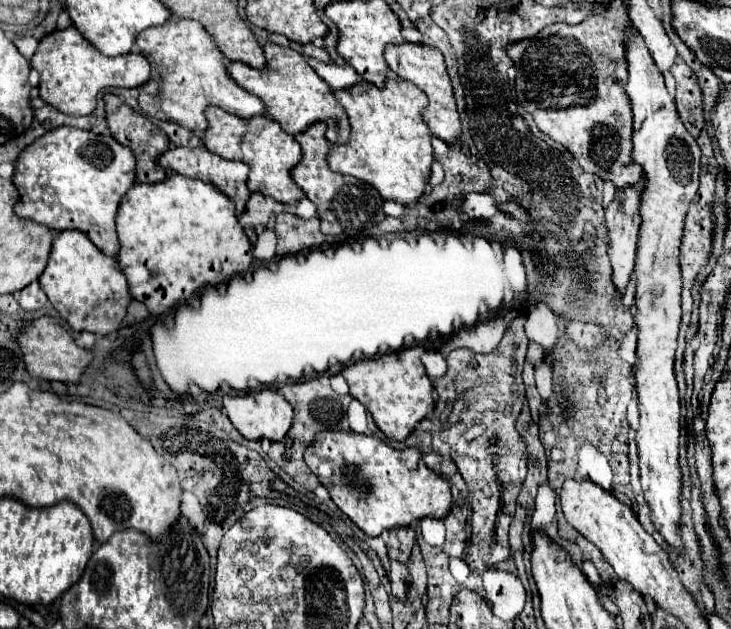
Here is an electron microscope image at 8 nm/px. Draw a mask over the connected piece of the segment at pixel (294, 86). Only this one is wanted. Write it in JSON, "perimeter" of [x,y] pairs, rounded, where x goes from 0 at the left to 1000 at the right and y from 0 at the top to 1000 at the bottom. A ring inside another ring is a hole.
{"perimeter":[[[365,70],[360,79],[363,79],[363,92],[365,92],[365,105],[360,111],[349,111],[335,102],[313,99],[316,124],[321,130],[327,130],[330,140],[354,153],[363,162],[368,184],[373,191],[379,191],[393,213],[404,216],[436,191],[450,200],[447,213],[445,213],[450,226],[475,229],[477,226],[477,188],[472,181],[472,172],[466,165],[461,165],[458,146],[420,102],[420,92],[412,83],[404,83],[404,79],[398,79],[393,73],[382,73],[382,70]]]}

